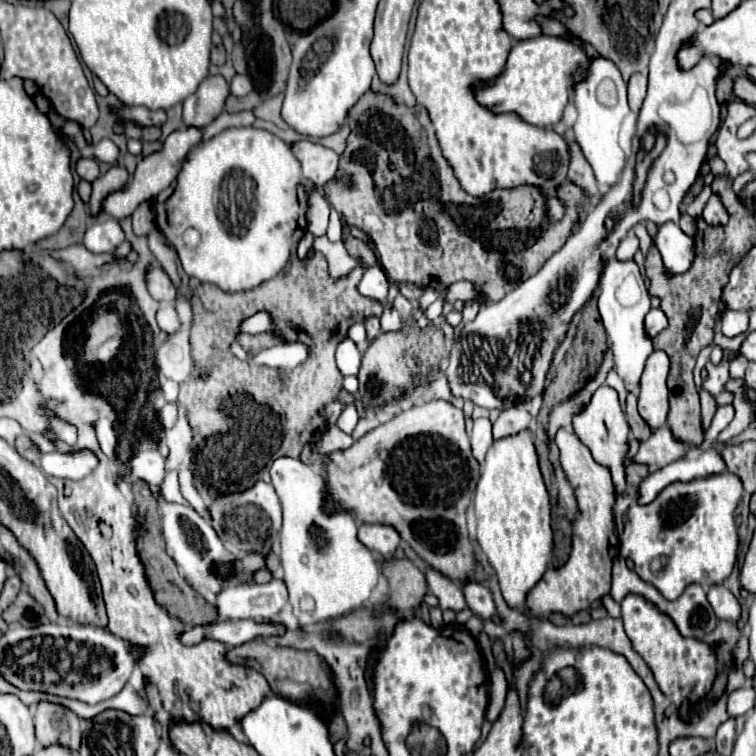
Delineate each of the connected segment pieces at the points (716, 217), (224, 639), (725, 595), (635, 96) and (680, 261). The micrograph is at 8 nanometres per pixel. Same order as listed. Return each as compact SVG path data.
M713 193L713 197L709 199L705 211L703 211L703 219L712 226L723 226L723 221L727 221L727 211L721 205L719 197Z
M215 621L199 627L189 627L179 635L179 641L187 647L201 643L203 639L215 639L223 645L237 647L245 641L257 639L257 637L269 637L269 635L281 635L283 627L281 625L257 625L255 621Z
M711 585L707 591L707 599L715 611L715 615L719 619L727 619L727 621L737 621L741 607L737 603L737 599L733 597L733 593L725 587L725 585Z
M641 73L631 75L631 79L629 79L629 107L633 113L639 113L641 103L645 99L645 91L647 91L647 77Z
M665 223L659 227L655 247L659 249L663 263L671 273L689 271L695 259L695 241L693 237L685 235L677 223Z

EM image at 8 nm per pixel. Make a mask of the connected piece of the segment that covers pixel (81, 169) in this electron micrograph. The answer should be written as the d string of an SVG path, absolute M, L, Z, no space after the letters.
M79 157L79 159L77 159L77 165L75 165L75 171L77 171L77 175L79 175L81 179L93 181L93 179L97 179L97 175L99 175L99 165L97 165L97 161L91 159L91 157Z

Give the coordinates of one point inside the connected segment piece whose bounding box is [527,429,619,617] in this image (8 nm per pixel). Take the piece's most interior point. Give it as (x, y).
(586, 577)

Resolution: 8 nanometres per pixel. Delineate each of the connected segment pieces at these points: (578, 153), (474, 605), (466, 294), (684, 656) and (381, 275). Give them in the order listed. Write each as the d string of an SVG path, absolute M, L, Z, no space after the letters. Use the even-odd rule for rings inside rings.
M567 143L569 151L571 151L571 159L569 159L569 179L575 181L579 187L583 187L591 197L597 193L595 189L595 179L591 173L591 167L587 163L587 159L583 157L583 151L577 143Z
M463 583L463 595L467 601L467 607L479 615L481 619L495 619L495 605L493 605L493 597L491 591L483 585L483 583Z
M461 281L461 283L455 283L447 289L447 301L449 303L455 303L455 301L471 301L475 299L477 293L475 293L475 287L469 283L469 281Z
M629 593L621 601L621 615L623 615L625 631L633 643L633 649L649 663L649 667L655 675L655 681L659 683L659 687L665 695L669 695L671 689L677 689L679 685L689 685L691 681L697 683L691 693L693 701L697 701L711 689L715 673L723 661L719 657L715 657L713 649L707 643L681 637L677 627L673 625L673 621L667 615L663 615L661 611L657 611L655 605L645 601L641 595Z
M379 265L377 267L367 267L365 273L363 273L363 279L357 285L357 289L365 297L371 297L371 299L377 299L377 301L385 299L387 289L389 289L389 281L387 281L385 271Z

